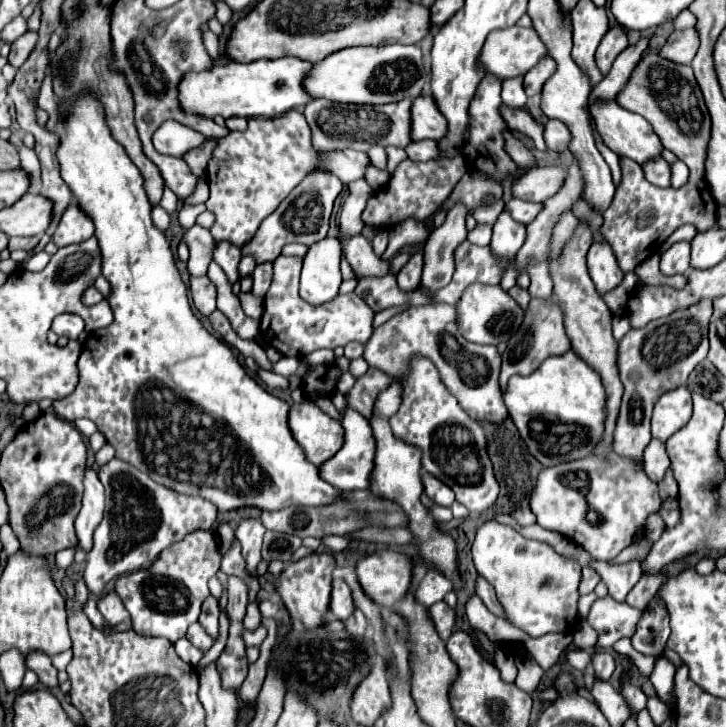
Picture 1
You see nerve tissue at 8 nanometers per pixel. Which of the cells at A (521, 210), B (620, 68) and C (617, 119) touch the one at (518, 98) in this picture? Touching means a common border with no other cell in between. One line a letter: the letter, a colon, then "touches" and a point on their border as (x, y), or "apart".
A: apart
B: apart
C: apart

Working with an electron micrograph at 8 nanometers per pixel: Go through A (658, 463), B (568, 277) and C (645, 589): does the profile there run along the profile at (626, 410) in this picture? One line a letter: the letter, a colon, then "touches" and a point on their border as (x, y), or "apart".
A: touches (645, 448)
B: touches (621, 395)
C: apart

